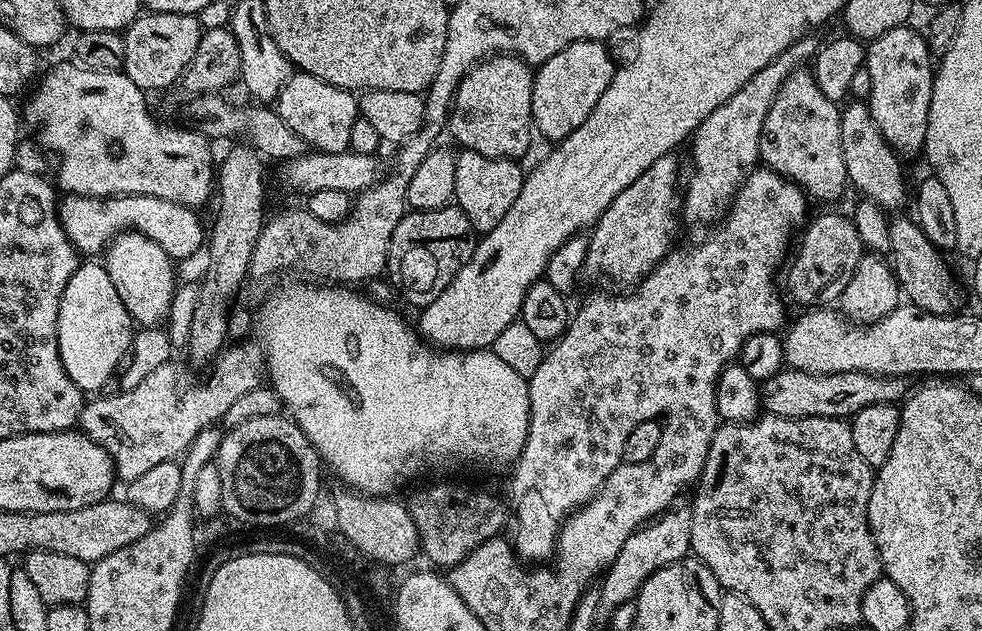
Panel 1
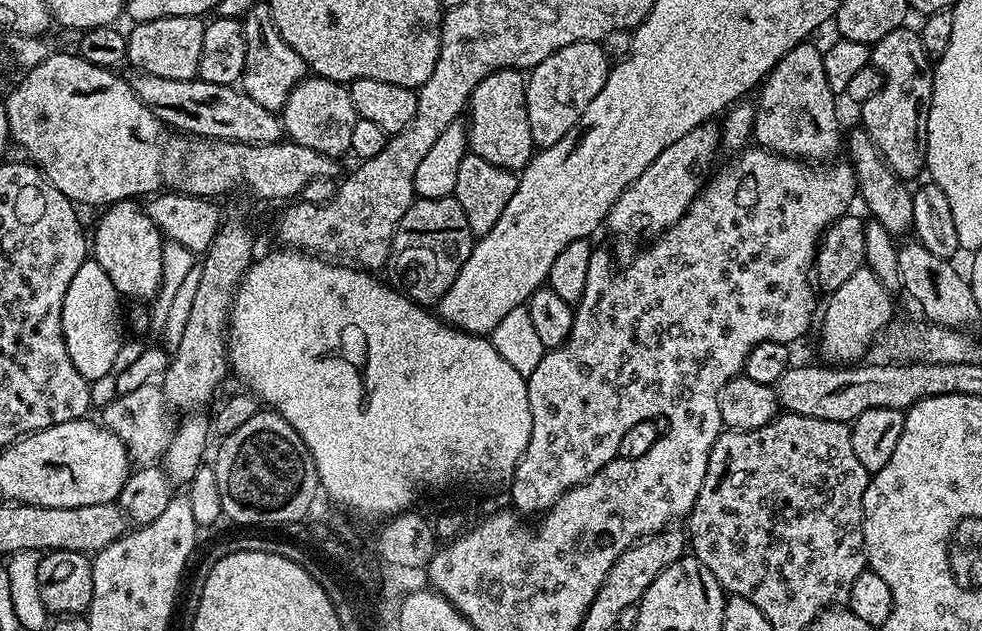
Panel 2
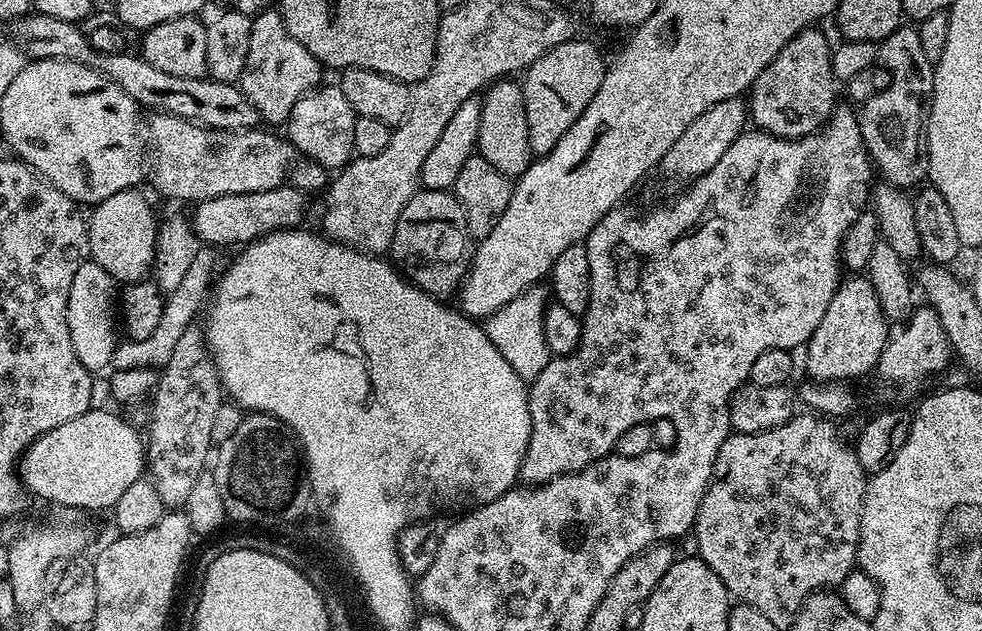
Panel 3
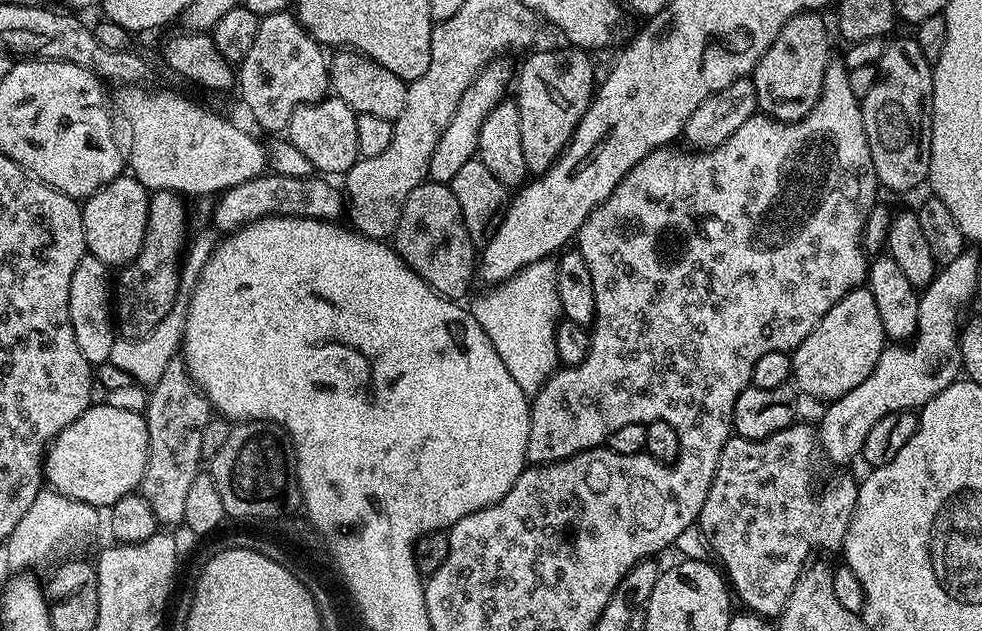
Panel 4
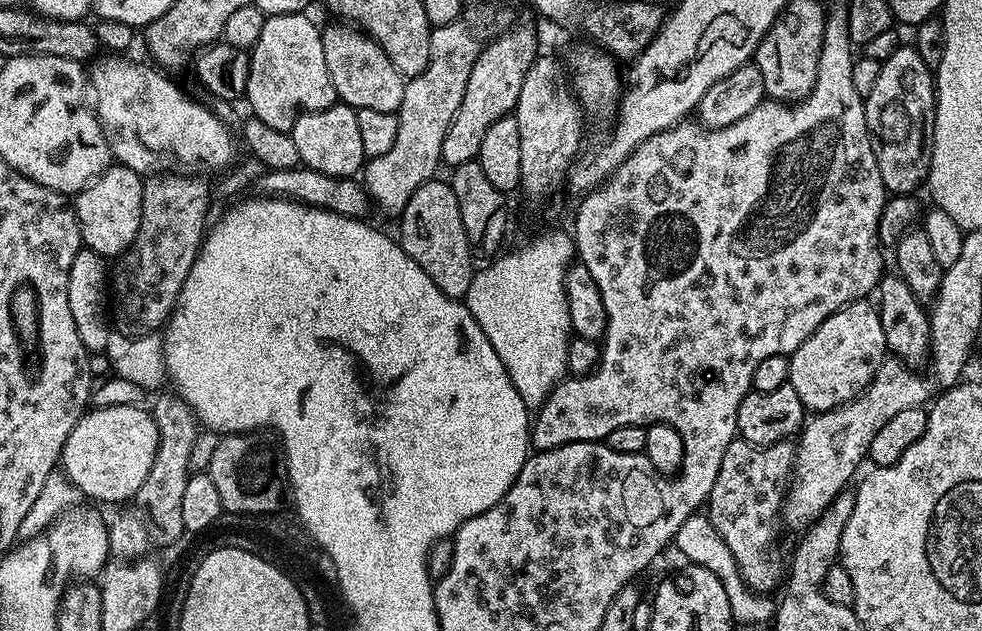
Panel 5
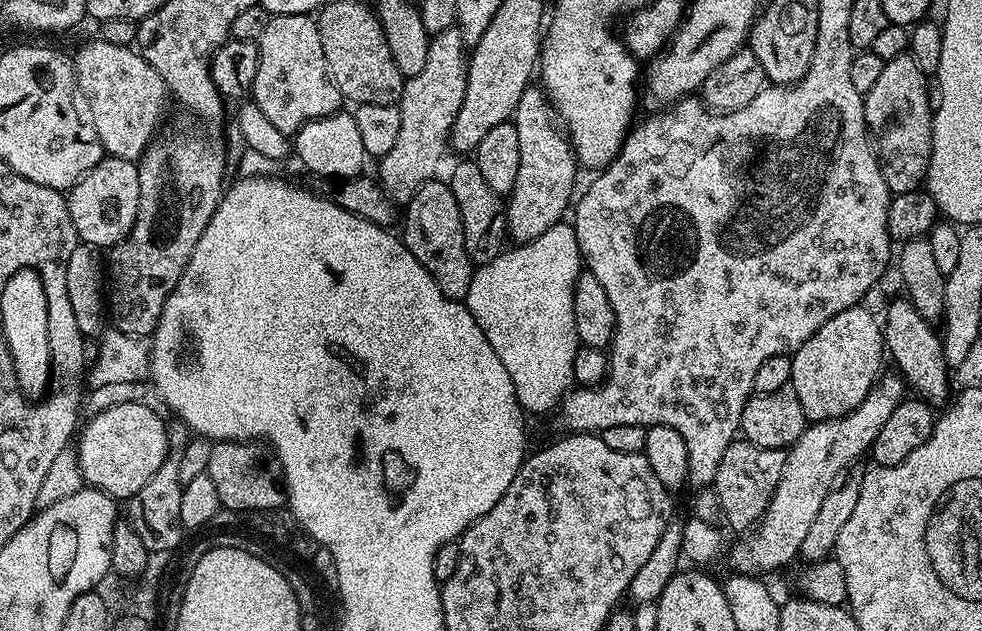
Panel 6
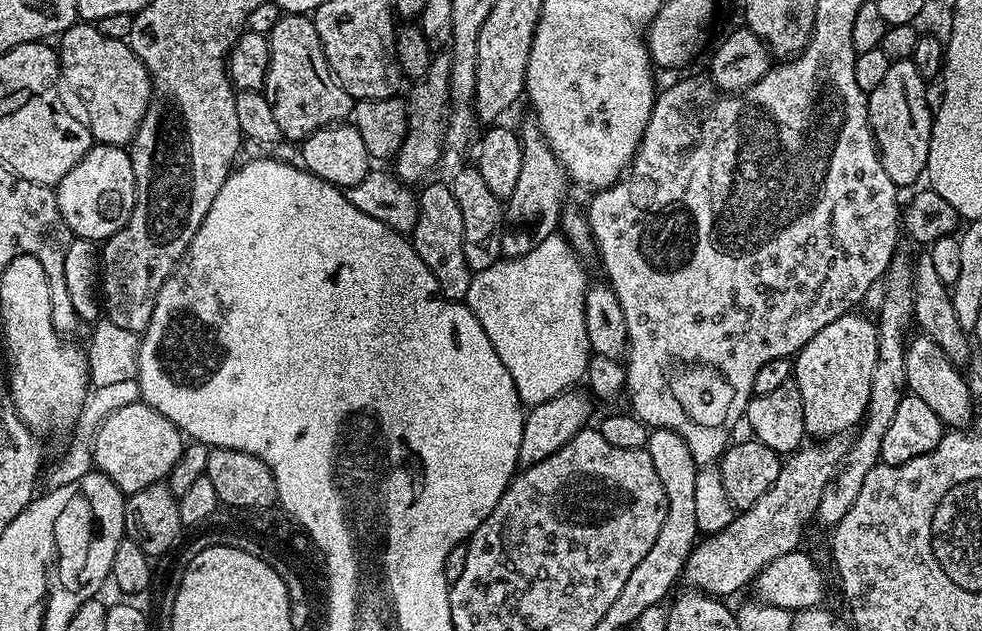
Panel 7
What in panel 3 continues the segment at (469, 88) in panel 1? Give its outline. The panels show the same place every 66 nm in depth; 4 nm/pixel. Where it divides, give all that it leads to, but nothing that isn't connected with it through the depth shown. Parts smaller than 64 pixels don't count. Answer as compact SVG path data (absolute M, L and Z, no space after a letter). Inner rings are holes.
M501 78L488 85L480 100L480 129L476 138L478 155L490 162L494 170L509 178L519 178L534 159L526 126L524 90L514 81L512 78Z

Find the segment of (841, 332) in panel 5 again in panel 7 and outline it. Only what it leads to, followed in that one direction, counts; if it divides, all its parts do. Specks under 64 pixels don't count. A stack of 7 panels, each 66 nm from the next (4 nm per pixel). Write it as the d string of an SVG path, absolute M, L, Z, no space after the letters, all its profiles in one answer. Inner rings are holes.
M849 314L830 322L830 326L822 326L794 357L794 379L798 390L802 390L804 430L816 442L851 433L868 411L870 382L878 362L878 333L871 319L856 315Z

